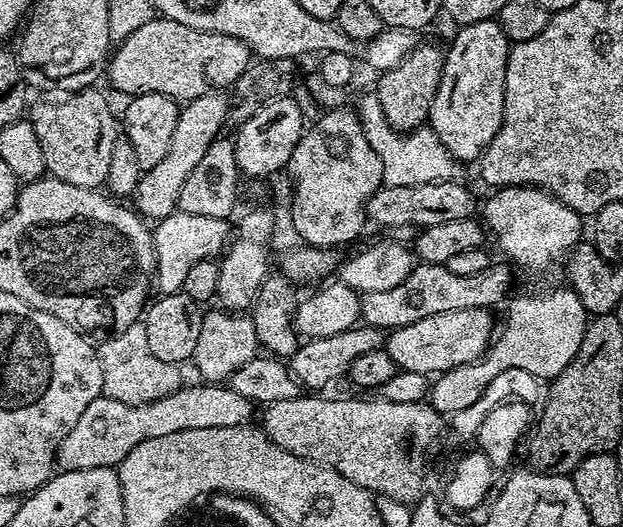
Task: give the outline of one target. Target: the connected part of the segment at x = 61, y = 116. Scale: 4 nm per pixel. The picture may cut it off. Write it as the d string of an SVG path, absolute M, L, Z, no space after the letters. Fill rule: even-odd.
M83 88L71 93L63 97L66 98L63 102L42 102L28 114L28 121L36 128L40 149L44 152L46 174L89 190L105 183L112 148L120 135L116 114L114 118L105 96L94 89L98 88Z

